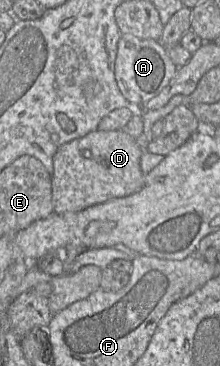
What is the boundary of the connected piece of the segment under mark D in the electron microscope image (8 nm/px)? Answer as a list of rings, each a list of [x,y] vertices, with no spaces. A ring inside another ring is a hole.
[[[97,129],[62,145],[53,157],[51,184],[54,212],[78,212],[140,191],[145,183],[145,174],[140,166],[142,152],[137,140],[123,130]]]

